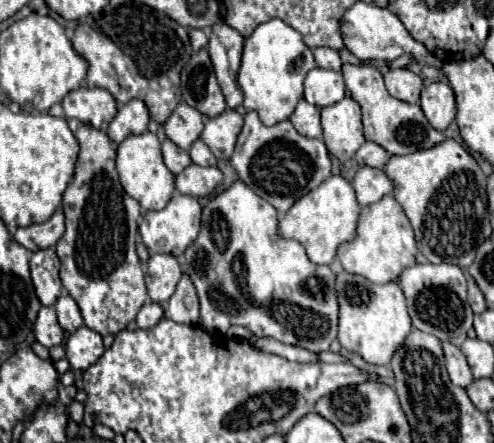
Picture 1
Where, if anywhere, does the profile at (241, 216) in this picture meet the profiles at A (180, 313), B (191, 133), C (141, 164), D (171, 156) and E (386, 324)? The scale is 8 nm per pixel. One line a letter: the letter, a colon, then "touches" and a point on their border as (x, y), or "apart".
A: touches (196, 294)
B: apart
C: apart
D: apart
E: touches (337, 305)

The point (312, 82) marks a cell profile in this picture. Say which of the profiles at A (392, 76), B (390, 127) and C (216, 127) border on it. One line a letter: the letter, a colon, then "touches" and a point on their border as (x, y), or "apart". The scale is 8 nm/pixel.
A: apart
B: touches (343, 80)
C: apart

